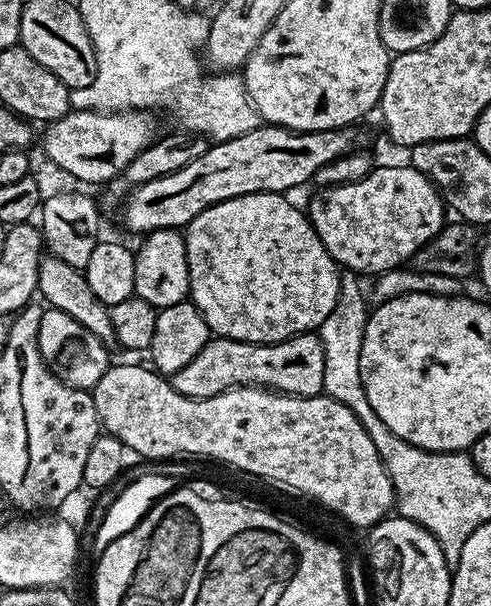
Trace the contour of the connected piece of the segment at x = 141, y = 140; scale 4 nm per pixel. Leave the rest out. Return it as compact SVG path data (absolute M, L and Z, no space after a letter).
M76 110L49 123L42 134L40 150L46 158L73 176L89 184L107 184L126 165L155 141L154 118L149 110L123 110L121 114L104 114L101 110Z

